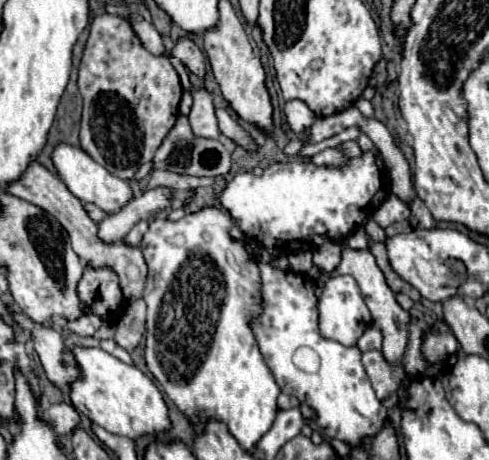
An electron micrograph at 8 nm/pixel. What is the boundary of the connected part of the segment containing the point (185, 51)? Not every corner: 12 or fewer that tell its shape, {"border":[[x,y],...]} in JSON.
{"border":[[179,39],[173,55],[199,79],[205,57],[191,39]]}

